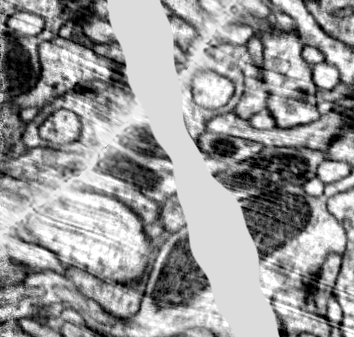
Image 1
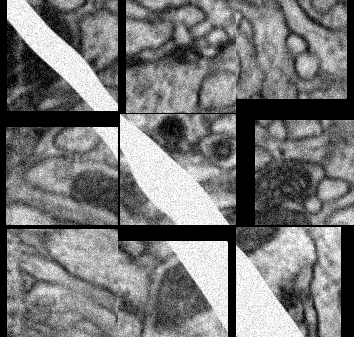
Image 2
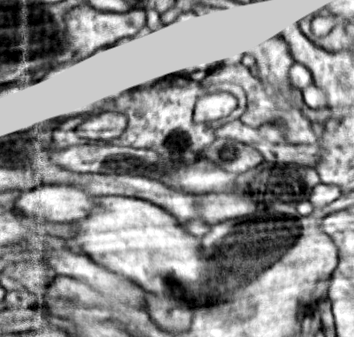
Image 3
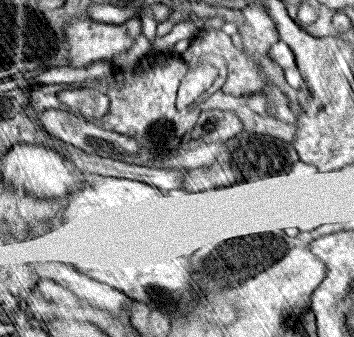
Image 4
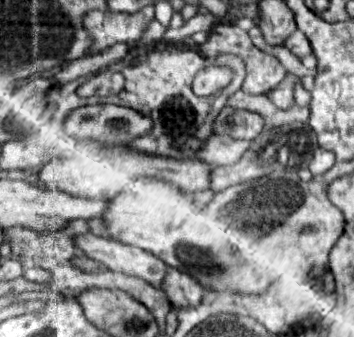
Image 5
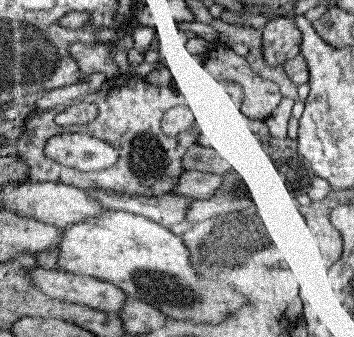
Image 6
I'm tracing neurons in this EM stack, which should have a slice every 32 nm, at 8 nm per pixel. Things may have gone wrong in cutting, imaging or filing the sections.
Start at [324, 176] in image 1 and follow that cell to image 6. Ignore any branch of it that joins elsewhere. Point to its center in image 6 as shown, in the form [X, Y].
[321, 189]

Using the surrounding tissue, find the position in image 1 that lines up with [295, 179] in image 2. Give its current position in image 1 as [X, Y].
[293, 164]

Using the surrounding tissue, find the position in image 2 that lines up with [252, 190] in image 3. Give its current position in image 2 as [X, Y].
[261, 190]

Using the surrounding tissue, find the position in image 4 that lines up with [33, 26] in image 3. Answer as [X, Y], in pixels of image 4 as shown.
[29, 32]

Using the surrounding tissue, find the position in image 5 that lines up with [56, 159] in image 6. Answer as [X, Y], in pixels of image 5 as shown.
[81, 131]

